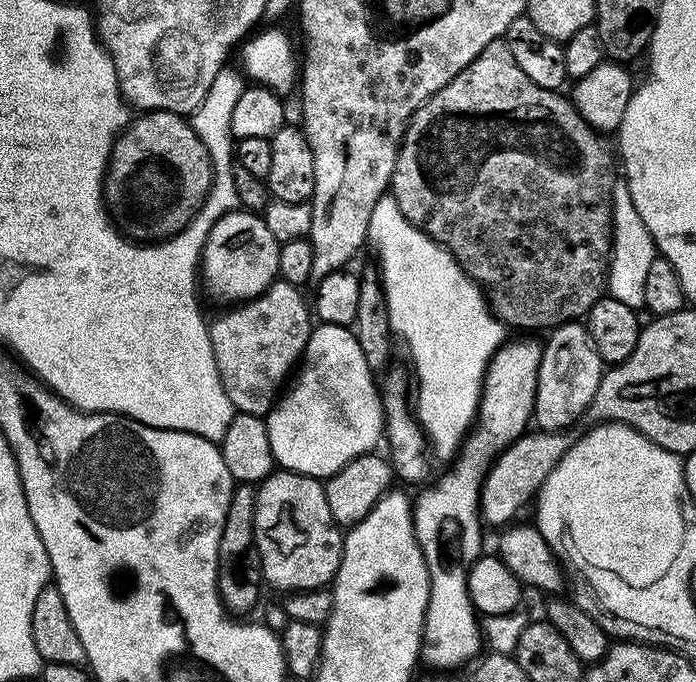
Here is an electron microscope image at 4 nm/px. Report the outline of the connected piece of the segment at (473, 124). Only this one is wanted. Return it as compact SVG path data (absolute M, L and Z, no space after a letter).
M497 42L486 46L470 66L466 66L453 80L446 82L442 90L434 93L413 114L408 128L400 139L400 149L396 159L396 172L392 175L390 194L396 199L398 210L416 228L422 229L431 240L440 244L458 262L458 266L479 284L492 313L509 329L546 328L553 330L560 324L579 321L587 317L588 312L600 297L605 295L608 282L609 252L612 246L612 206L611 191L618 177L618 168L612 165L612 156L603 144L596 129L590 127L582 118L567 95L551 88L538 86L531 78L522 74L514 54L510 54L507 43Z

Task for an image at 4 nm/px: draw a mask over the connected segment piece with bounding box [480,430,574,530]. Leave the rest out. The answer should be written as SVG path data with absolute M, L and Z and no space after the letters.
M528 430L497 455L484 475L484 485L480 488L480 519L485 525L493 524L496 530L503 529L519 517L516 515L527 504L529 507L533 503L548 475L570 450L574 441L571 434L572 432L568 430L558 432Z

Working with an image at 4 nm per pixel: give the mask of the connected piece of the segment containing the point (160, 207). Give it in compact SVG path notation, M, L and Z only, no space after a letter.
M144 112L137 116L140 117L137 120L135 117L128 127L117 135L112 145L112 156L108 159L108 170L104 177L104 195L111 215L116 218L124 216L122 231L125 237L131 238L136 242L159 242L167 240L170 236L180 235L180 231L191 225L193 218L198 214L198 210L204 205L207 191L212 188L211 160L207 156L206 146L202 144L201 138L198 138L198 134L192 129L191 123L185 117L173 112Z

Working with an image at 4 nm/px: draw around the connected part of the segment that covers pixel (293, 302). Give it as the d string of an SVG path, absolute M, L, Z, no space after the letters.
M277 279L260 296L229 307L232 308L229 312L222 313L216 321L213 319L209 323L208 333L210 346L214 350L214 362L218 366L222 386L236 412L267 417L268 413L276 407L277 399L290 373L301 363L304 347L314 327L314 316L310 311L309 301L304 301L304 296L300 292L303 291L297 285Z

